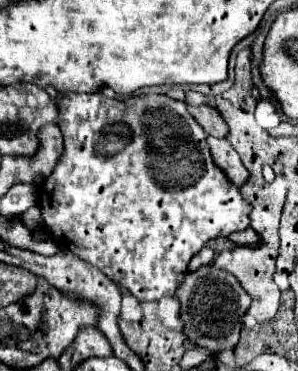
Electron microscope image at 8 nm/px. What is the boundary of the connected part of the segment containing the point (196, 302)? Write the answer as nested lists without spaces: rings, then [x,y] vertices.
[[[206,264],[194,272],[188,272],[176,290],[180,302],[180,318],[184,322],[184,334],[196,346],[210,352],[234,348],[242,330],[242,316],[250,308],[250,294],[242,288],[238,278],[226,270],[218,270]]]

